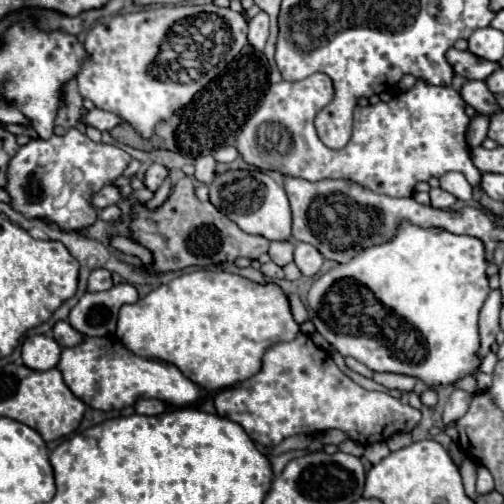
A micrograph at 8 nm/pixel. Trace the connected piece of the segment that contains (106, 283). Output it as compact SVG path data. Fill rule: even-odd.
M94 269L90 273L90 279L88 279L88 291L106 291L110 289L114 283L112 283L112 277L110 277L110 271L106 269Z

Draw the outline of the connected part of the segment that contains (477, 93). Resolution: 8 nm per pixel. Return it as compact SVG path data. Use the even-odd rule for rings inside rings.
M468 81L460 89L460 95L468 105L472 105L482 115L496 115L498 111L502 111L494 93L486 87L484 81Z

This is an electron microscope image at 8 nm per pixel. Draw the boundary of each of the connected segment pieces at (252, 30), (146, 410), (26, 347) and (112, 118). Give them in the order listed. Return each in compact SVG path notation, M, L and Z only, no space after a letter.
M260 11L256 17L252 17L252 21L248 25L248 43L254 49L262 51L268 35L270 35L270 17L264 11Z
M138 399L138 403L134 403L136 413L140 415L160 415L164 413L164 403L158 399Z
M32 335L26 337L26 341L22 343L24 365L36 371L48 371L56 367L60 355L62 355L62 347L56 343L54 337L48 335Z
M92 109L86 117L82 117L84 125L92 125L100 131L110 131L114 129L118 123L122 123L122 119L110 111L102 111L102 109Z

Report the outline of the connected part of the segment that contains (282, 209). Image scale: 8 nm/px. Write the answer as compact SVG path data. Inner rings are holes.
M236 169L226 173L216 173L210 187L210 201L228 219L238 223L238 227L252 235L262 235L270 241L284 241L292 235L292 215L286 191L260 169Z

